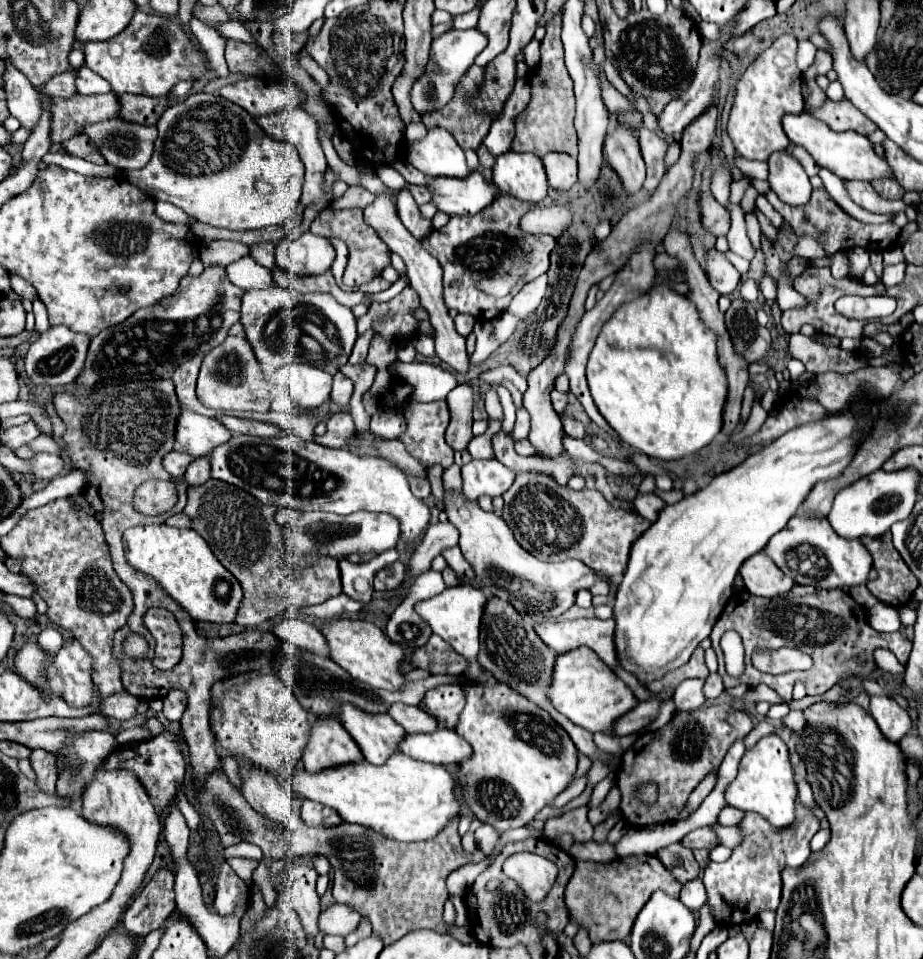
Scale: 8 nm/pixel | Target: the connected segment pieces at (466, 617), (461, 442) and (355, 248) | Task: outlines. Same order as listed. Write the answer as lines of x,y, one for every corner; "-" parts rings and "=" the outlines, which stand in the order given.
454,586
454,588
446,588
442,594
430,598
430,600
422,600
414,606
416,614
432,628
434,634
438,634
440,638
444,638
458,654
462,654
468,660
468,670
464,672
464,676
468,678
480,678
482,666
478,664
478,626
480,626
480,616
486,604
486,596
482,594
480,588
472,588
472,586
=
470,382
456,386
448,398
450,408
450,426
446,430
446,442
454,450
464,450
472,438
472,406
474,406
474,392
=
328,207
310,224
310,230
314,234
336,236
336,238
346,242
348,252
350,252
348,254
348,266
346,266
346,272
344,272
344,284
346,286
360,286
360,284
372,280
374,276
378,276
382,272
382,268
386,264
390,264
390,250
388,250
388,246
378,238
378,234
374,232
373,228
366,226
360,208
334,210

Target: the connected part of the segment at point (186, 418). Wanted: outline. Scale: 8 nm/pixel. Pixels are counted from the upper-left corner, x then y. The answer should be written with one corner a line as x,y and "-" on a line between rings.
182,406
182,414
178,416
178,430
174,432
174,450
186,452
186,454
190,454
192,458
208,456
214,446
224,444
226,440
230,440
230,436
232,436
230,430
226,430
226,426
222,426
216,418
208,418
208,416
196,414
196,412
192,412
190,408

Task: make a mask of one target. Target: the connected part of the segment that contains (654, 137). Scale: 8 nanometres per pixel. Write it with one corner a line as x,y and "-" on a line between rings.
642,126
640,128
640,148
642,148
642,156
646,162
646,180
644,180
644,190
654,192
660,184
660,180
666,174
666,164
664,164
664,156
668,150
668,142
658,136
654,130

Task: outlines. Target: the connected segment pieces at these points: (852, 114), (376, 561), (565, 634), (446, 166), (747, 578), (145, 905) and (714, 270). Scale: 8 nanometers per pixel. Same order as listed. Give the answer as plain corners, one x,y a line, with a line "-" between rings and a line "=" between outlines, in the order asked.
826,100
824,106
820,106
818,110
814,110
814,116
820,118
822,122
826,122
832,130
844,132
844,130
854,130
858,134
870,134
876,126
864,118
864,114
852,106
852,102
842,100
842,102
832,102
=
398,548
394,550
386,550
382,554
378,554
376,558
368,560
368,562
362,562
362,564
354,564
350,560
340,560
340,574
342,574
342,588
344,588
344,594
348,594
350,598
354,600
360,600
360,602
370,602
372,598
372,580
374,580
374,574
378,570
382,570
384,566
388,564
394,564
398,560
400,552
=
578,618
566,622
540,622
534,630
538,638
558,654
578,646
588,646
610,668
618,668
614,652
614,620
=
434,128
424,140
410,146
410,164
426,176
468,178
472,172
466,164
464,150
442,128
=
766,552
750,556
740,566
740,576
744,578
746,590
754,596
774,598
786,594
794,586
794,580
786,578
786,574
782,574
782,570
778,570
778,566
766,558
=
162,866
124,912
124,928
136,936
156,930
176,908
174,872
=
708,252
708,280
720,294
732,294
740,286
740,272
724,258
724,254

